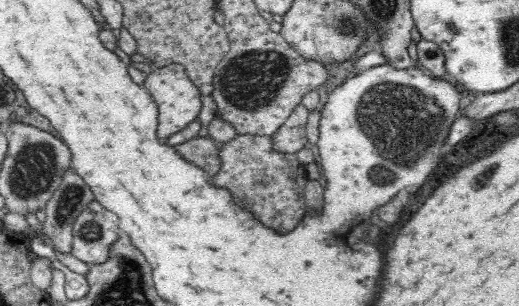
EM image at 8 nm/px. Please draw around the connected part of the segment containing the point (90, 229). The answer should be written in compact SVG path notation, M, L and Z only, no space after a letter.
M94 199L74 223L72 254L88 265L105 263L120 232L117 215Z

